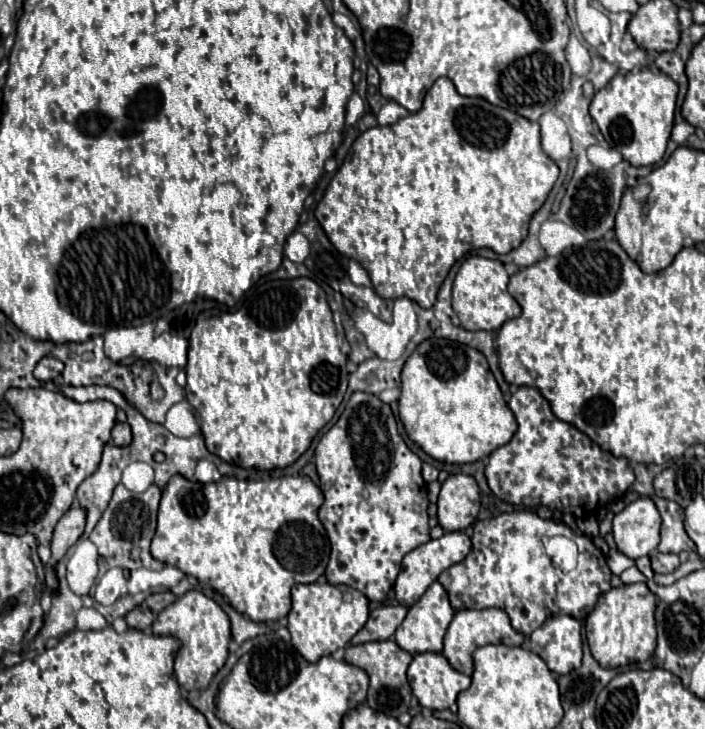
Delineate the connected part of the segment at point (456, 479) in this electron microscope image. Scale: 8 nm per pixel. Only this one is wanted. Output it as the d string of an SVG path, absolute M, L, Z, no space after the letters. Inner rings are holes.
M454 474L442 484L438 496L438 524L446 532L458 532L474 524L480 510L478 484L468 474Z

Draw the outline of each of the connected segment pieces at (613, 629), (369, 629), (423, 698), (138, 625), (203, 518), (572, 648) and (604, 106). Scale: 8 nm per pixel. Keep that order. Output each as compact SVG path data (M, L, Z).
M642 582L624 584L618 588L610 588L608 592L602 592L584 624L592 656L604 668L618 668L630 662L646 662L656 648L654 608L656 596Z
M380 606L370 612L364 628L350 640L350 644L362 644L370 640L388 640L394 636L396 628L402 624L408 608L406 606Z
M416 654L408 668L408 682L420 706L446 710L456 704L456 696L470 686L470 676L454 670L442 654Z
M146 604L136 606L136 608L134 608L132 612L128 612L124 618L126 618L128 626L130 626L130 628L136 628L136 630L148 630L148 628L152 626L152 622L154 622L154 616L152 616L152 612L150 612L150 608L148 608Z
M176 474L170 478L170 482L166 484L164 492L162 492L162 500L160 500L160 508L158 508L158 528L156 534L152 538L152 556L164 564L176 566L180 568L184 574L194 576L198 582L212 586L216 592L220 592L222 596L228 598L228 602L238 608L238 612L246 614L248 618L252 618L254 622L270 622L270 620L280 620L290 612L290 590L294 584L300 582L316 582L328 564L330 558L330 542L326 536L326 530L322 526L322 522L318 520L318 508L322 506L324 496L320 492L320 488L308 478L308 476L282 476L282 478L270 478L270 480L238 480L238 478L228 478L224 476L220 482L192 482L186 480L184 476Z
M550 616L530 636L530 650L546 662L556 674L570 674L582 664L580 622L572 616Z
M644 68L616 74L602 90L596 92L590 104L590 116L598 124L604 140L618 150L626 162L632 166L652 166L664 156L674 120L676 94L678 84L662 72Z

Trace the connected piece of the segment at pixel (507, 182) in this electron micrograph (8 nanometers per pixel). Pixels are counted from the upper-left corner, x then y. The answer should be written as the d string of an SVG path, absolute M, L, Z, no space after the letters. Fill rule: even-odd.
M438 78L434 82L434 86L426 92L422 110L408 114L406 118L398 120L392 126L370 128L356 138L346 164L342 164L338 168L338 172L334 174L332 182L328 184L328 188L324 192L324 198L316 206L316 220L320 222L320 226L324 228L326 236L330 238L330 242L334 244L334 248L338 252L342 252L344 256L362 264L362 268L368 272L368 276L372 280L372 288L376 290L378 296L392 298L392 300L406 296L406 298L418 302L422 308L432 308L436 302L436 294L438 294L444 278L448 276L452 264L468 252L468 246L492 248L498 254L508 254L510 250L514 250L522 244L522 240L528 234L528 224L530 224L532 214L544 204L556 178L558 178L558 166L544 154L544 150L540 146L538 122L530 122L530 120L526 120L526 118L522 118L506 108L492 106L490 102L486 102L482 98L458 96L450 78Z

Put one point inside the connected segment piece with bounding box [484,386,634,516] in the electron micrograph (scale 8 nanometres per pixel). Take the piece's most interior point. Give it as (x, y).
(549, 463)

